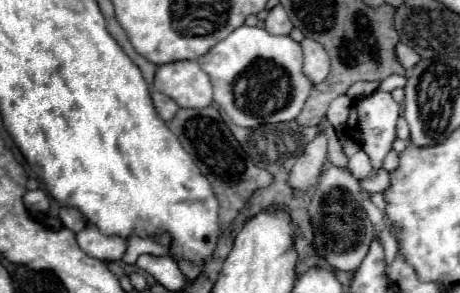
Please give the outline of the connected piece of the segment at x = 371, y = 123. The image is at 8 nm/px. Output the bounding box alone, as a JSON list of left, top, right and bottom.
[347,89,399,175]

